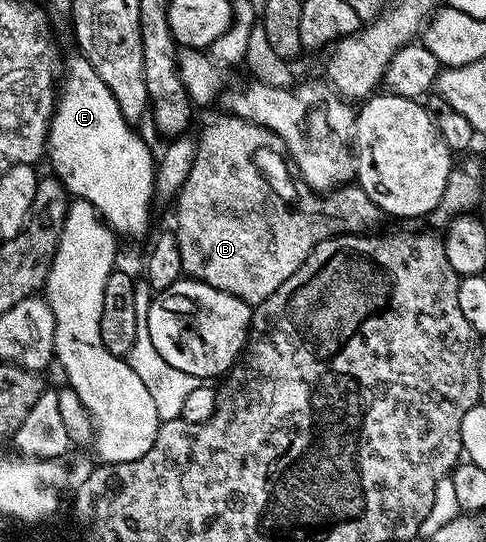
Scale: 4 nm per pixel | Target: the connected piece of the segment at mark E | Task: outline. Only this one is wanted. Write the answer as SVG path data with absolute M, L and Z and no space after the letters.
M68 65L57 94L55 115L51 117L51 127L47 133L46 157L51 158L54 177L62 182L68 195L93 204L103 221L113 230L119 226L119 218L143 218L143 206L153 206L155 195L155 169L157 158L151 155L149 147L143 143L136 127L121 116L113 92L102 88L79 90L79 70Z

